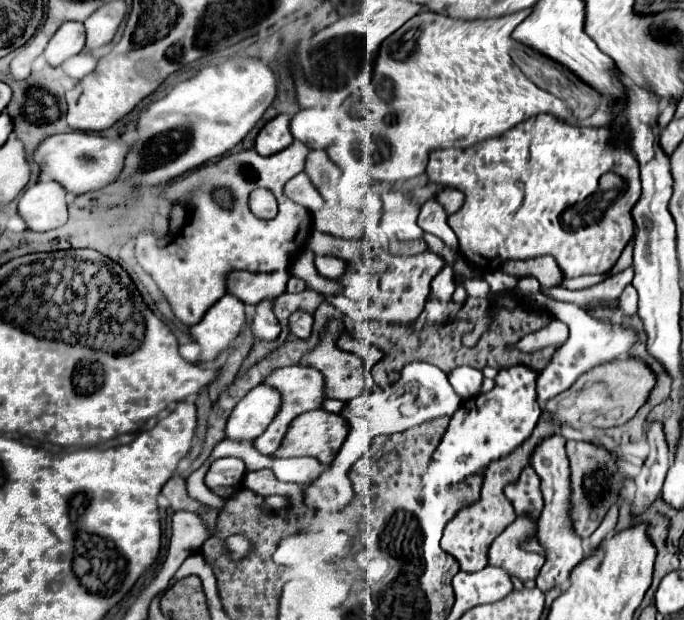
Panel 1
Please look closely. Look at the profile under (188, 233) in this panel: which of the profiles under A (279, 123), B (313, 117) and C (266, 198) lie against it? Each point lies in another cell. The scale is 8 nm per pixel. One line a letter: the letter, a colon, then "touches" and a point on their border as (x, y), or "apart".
A: touches (271, 154)
B: touches (303, 143)
C: touches (272, 194)

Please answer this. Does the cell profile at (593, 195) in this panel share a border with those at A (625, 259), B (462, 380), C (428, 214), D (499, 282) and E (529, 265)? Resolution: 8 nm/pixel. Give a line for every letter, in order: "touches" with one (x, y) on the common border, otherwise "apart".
A: touches (621, 253)
B: apart
C: touches (453, 233)
D: touches (491, 271)
E: touches (537, 255)

